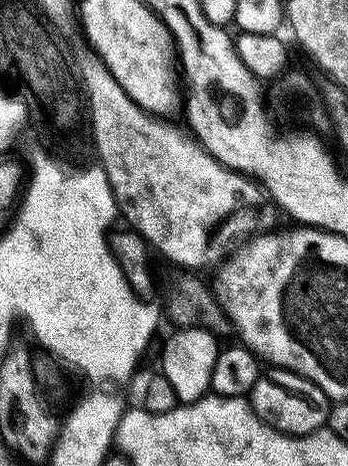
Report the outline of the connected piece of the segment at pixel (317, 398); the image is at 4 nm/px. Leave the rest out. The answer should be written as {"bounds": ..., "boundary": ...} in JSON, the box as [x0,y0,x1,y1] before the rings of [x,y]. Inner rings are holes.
{"bounds":[251,367,331,436],"boundary":[[[270,367],[255,382],[251,393],[253,413],[265,424],[270,424],[276,432],[287,436],[306,436],[320,432],[326,427],[331,401],[319,386],[307,378],[287,371],[286,368]]]}

